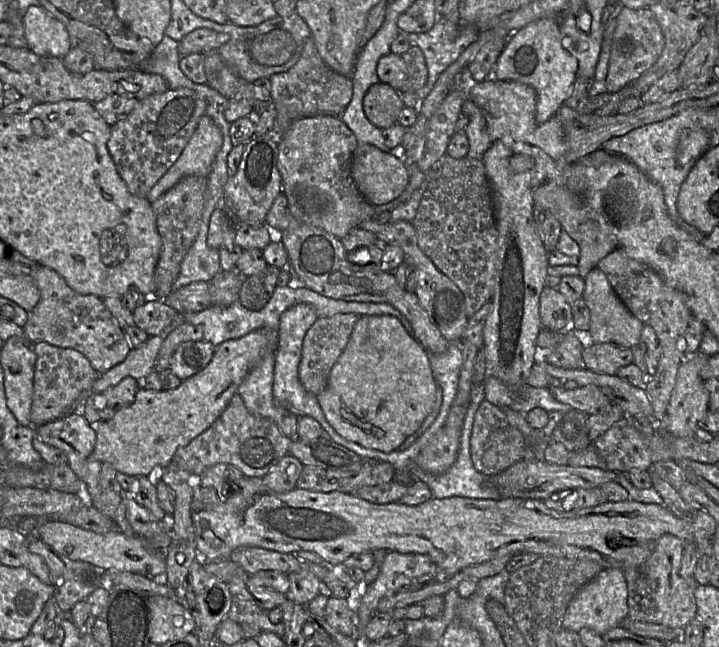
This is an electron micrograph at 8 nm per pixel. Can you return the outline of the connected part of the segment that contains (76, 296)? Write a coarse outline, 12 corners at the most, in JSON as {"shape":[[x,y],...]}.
{"shape":[[42,265],[29,344],[75,349],[98,374],[133,347],[101,298]]}

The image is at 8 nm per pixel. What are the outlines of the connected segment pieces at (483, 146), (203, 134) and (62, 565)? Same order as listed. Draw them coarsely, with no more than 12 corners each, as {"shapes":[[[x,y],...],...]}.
{"shapes":[[[468,99],[462,113],[469,118],[464,130],[467,157],[482,160],[493,140],[482,111]],[[201,116],[180,156],[148,192],[153,203],[186,176],[207,177],[223,135]],[[36,535],[27,547],[47,564],[60,612],[106,583],[106,571],[69,560]]]}

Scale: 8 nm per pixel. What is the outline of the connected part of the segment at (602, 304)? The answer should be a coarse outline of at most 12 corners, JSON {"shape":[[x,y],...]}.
{"shape":[[599,268],[585,277],[587,343],[638,346],[644,324]]}

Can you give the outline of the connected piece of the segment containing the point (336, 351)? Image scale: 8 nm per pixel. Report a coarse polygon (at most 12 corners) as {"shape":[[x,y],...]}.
{"shape":[[318,318],[303,339],[299,379],[317,396],[359,318]]}

